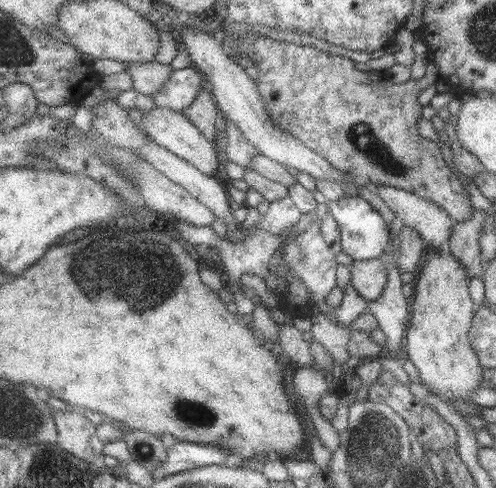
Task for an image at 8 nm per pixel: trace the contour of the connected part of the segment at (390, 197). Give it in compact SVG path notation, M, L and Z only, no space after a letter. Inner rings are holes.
M368 182L366 185L393 212L397 212L404 225L417 230L430 247L440 249L455 232L456 220L452 215L424 197L394 186Z

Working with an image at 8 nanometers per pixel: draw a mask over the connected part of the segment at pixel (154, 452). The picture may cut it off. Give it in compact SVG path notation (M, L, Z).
M131 429L129 434L124 435L124 441L132 458L149 472L167 459L167 448L159 436Z

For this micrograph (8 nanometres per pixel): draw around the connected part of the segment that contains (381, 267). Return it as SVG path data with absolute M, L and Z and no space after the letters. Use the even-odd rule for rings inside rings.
M381 259L354 261L351 265L351 282L365 300L377 300L382 295L388 271Z

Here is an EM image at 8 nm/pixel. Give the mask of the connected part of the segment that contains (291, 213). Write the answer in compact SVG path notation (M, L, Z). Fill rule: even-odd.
M285 196L270 202L268 212L261 218L259 227L278 236L283 233L283 230L293 228L302 213L293 203L292 197Z

